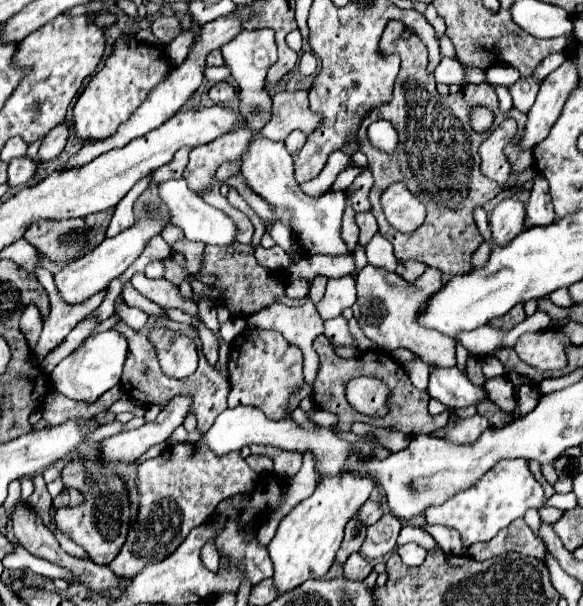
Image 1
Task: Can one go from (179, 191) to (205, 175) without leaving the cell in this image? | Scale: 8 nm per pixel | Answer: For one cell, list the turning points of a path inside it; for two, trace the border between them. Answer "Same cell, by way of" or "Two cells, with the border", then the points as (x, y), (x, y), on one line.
Two cells, with the border (182, 179), (185, 179), (189, 188), (197, 196), (200, 196), (204, 202), (217, 210), (221, 210), (232, 219), (236, 228), (238, 228), (236, 242)

